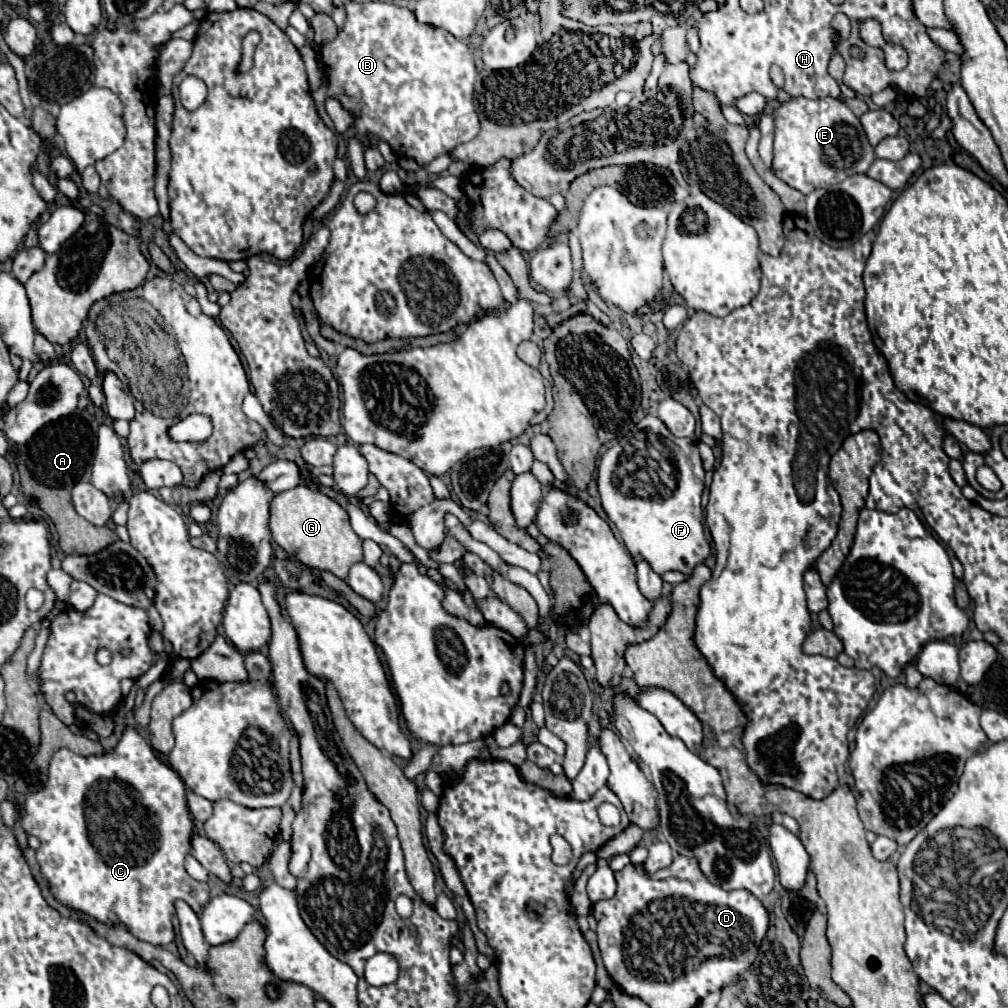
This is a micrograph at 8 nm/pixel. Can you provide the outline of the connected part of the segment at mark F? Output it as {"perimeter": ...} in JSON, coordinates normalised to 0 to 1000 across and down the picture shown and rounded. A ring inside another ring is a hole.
{"perimeter":[[[640,413],[632,423],[636,427],[646,427],[648,431],[654,431],[656,435],[660,435],[660,438],[668,442],[670,454],[666,450],[666,444],[656,437],[652,462],[646,462],[646,474],[640,474],[642,482],[626,482],[624,488],[618,490],[616,486],[612,486],[612,482],[608,482],[607,476],[608,464],[613,460],[616,452],[616,440],[604,444],[592,463],[592,482],[598,506],[602,508],[604,516],[612,522],[630,558],[642,556],[652,569],[672,565],[680,571],[686,571],[688,563],[699,558],[699,554],[705,550],[705,542],[697,530],[695,488],[699,484],[699,466],[695,462],[691,438],[688,437],[688,440],[682,440],[682,444],[676,444],[676,440],[672,440],[672,435],[662,429],[662,425],[654,419],[652,413]],[[668,458],[672,458],[672,470],[670,470]],[[628,490],[634,494],[628,494]],[[648,494],[650,496],[656,494],[656,498],[648,498]]]}

